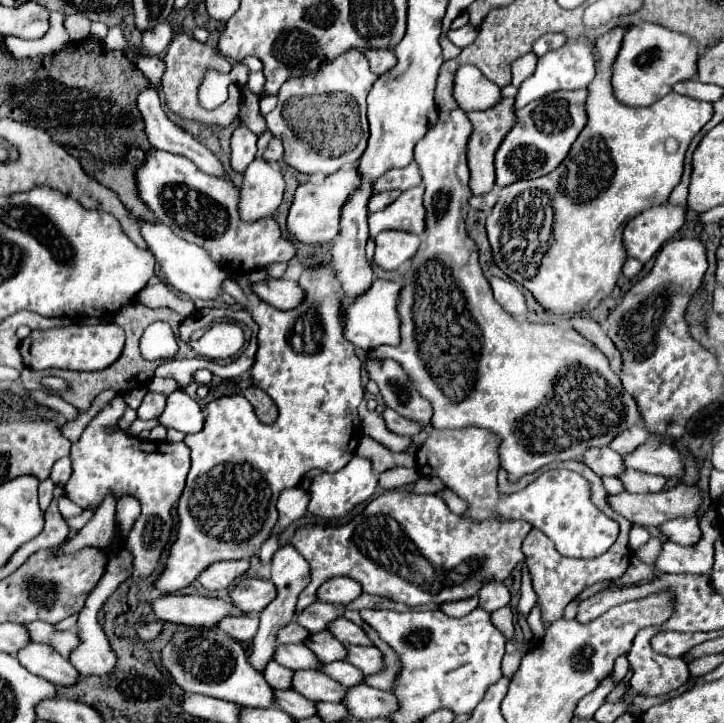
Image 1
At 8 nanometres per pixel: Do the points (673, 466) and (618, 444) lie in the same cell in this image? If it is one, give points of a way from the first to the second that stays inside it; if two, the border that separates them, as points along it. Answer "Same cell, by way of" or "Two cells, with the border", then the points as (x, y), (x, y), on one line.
Two cells, with the border (623, 456), (632, 453), (635, 449), (637, 449), (637, 447), (639, 447), (640, 444), (643, 444), (645, 441), (648, 441), (650, 438), (654, 436)

